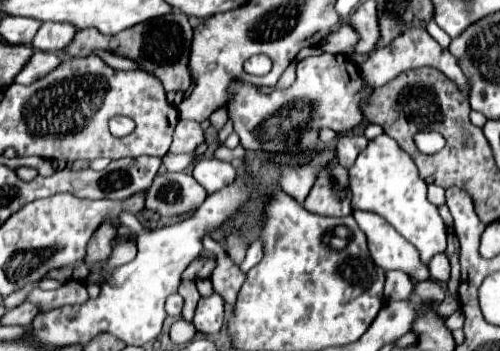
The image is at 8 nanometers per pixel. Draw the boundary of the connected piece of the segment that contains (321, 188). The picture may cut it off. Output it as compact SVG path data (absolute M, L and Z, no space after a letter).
M334 166L318 176L318 182L306 198L304 208L320 216L348 216L352 214L350 200L352 192L348 188L346 170L342 166Z

